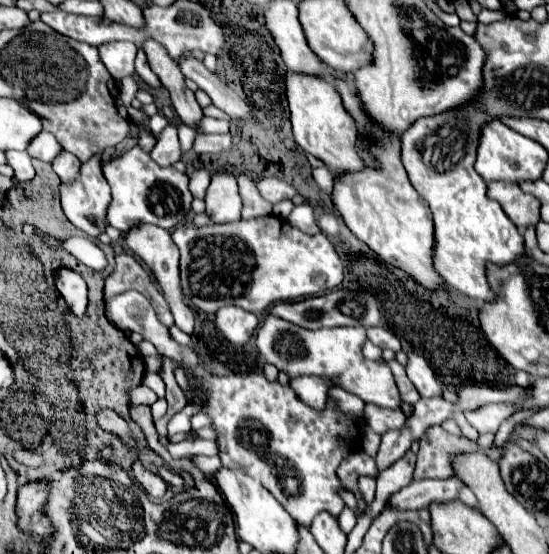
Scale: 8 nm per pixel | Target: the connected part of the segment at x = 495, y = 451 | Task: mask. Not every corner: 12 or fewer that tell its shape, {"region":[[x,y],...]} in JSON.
{"region":[[430,427],[420,439],[414,479],[448,479],[454,455],[484,453],[494,463],[504,445],[476,441]]}

